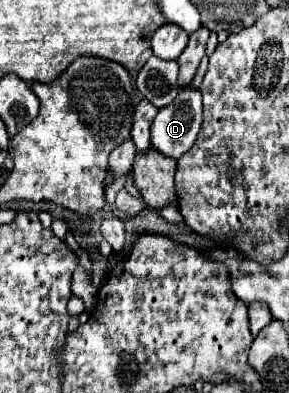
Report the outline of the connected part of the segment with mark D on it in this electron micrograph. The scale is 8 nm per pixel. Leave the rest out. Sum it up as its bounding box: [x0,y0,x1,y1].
[152,85,202,159]

